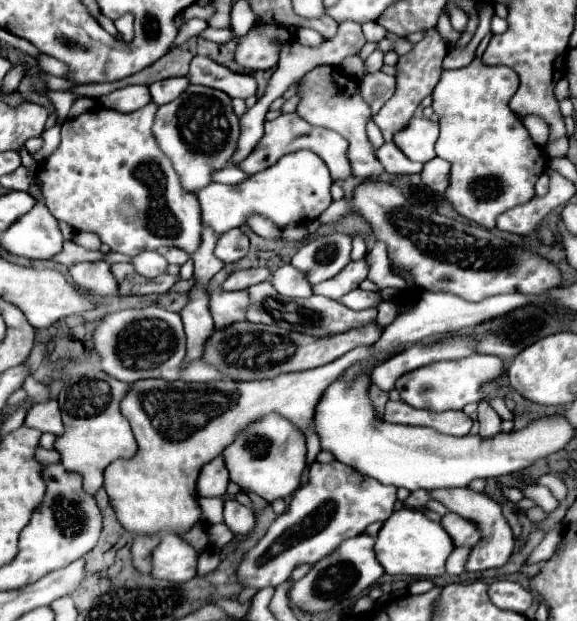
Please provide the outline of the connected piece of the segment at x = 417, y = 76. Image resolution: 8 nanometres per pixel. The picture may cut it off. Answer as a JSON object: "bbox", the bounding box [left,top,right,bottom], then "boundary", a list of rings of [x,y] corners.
{"bbox":[373,28,449,142],"boundary":[[[431,28],[425,32],[425,36],[413,46],[413,50],[405,56],[399,56],[399,62],[397,62],[397,90],[395,94],[381,106],[381,110],[373,116],[373,122],[379,126],[379,130],[383,132],[383,138],[385,142],[391,142],[393,140],[393,134],[397,130],[401,130],[413,116],[415,108],[421,104],[421,100],[425,96],[429,96],[433,92],[433,88],[437,86],[439,78],[441,78],[441,72],[443,72],[443,58],[447,56],[449,52],[449,46],[447,42],[441,38],[441,34],[437,32],[437,28]]]}

